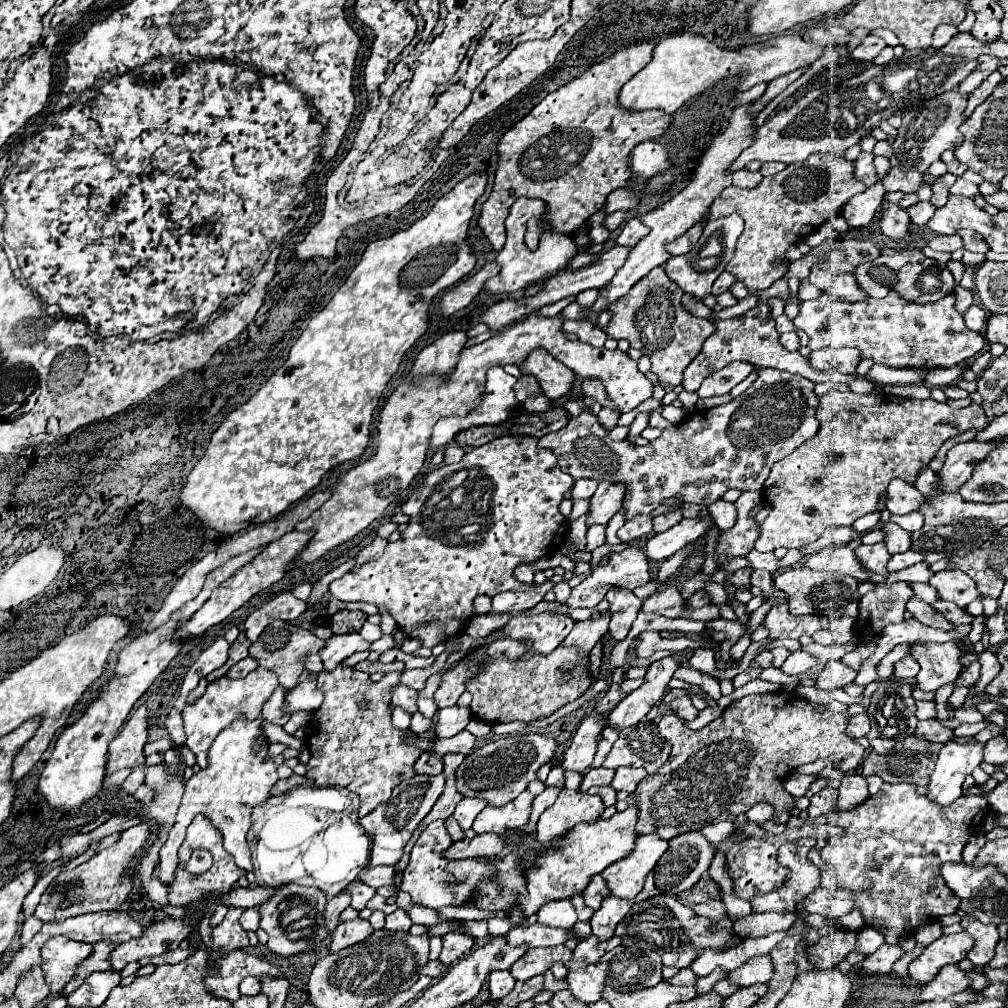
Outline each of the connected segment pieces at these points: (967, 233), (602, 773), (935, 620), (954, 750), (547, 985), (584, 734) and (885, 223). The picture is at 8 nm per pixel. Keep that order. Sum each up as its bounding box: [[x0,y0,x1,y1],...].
[[958,229,988,253],[580,767,614,791],[908,597,956,631],[926,743,982,807],[544,971,568,991],[562,707,608,773],[880,199,910,241]]

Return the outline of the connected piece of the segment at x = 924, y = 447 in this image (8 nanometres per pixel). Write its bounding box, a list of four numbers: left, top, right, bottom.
[754,391,988,553]

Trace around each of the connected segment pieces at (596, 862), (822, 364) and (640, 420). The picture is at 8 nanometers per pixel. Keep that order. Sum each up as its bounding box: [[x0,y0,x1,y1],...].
[[516,805,638,917],[808,349,860,373],[628,413,648,443]]

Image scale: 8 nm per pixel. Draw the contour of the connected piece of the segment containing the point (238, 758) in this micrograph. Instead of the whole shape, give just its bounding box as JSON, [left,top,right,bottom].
[160,717,278,885]

